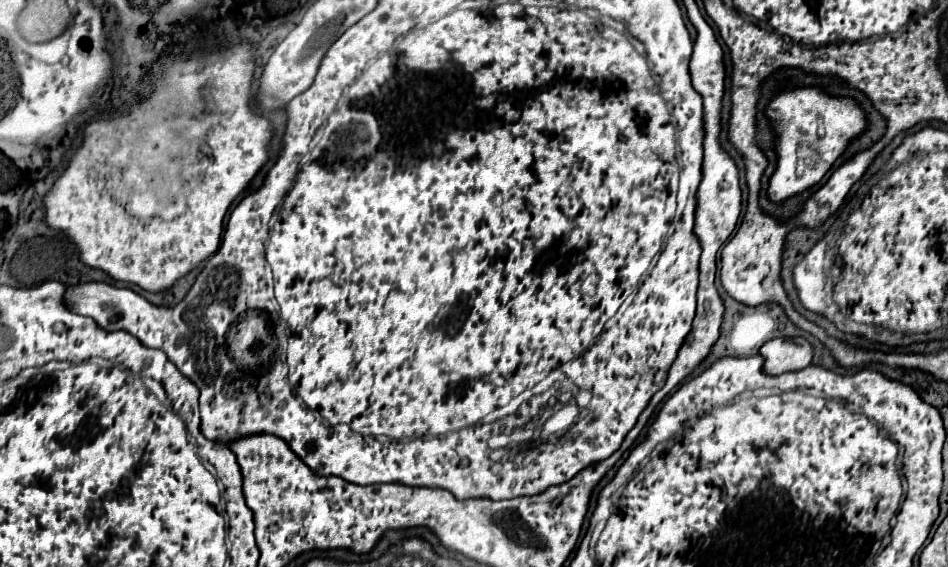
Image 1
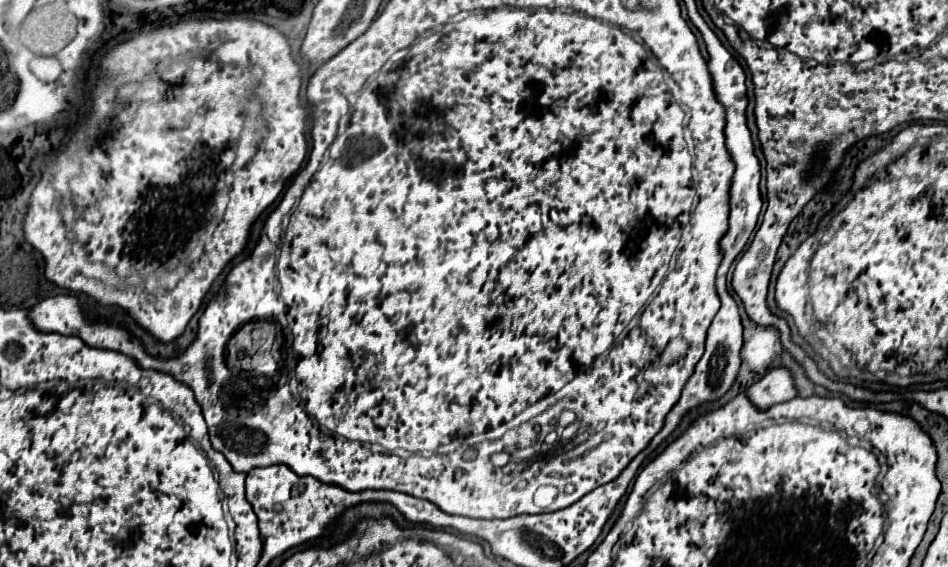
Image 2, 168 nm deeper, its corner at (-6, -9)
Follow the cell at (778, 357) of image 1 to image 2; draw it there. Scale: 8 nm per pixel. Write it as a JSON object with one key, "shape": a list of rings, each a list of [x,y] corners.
{"shape":[[[774,367],[750,387],[748,395],[754,405],[758,405],[760,409],[768,409],[776,403],[796,397],[798,389],[794,383],[794,375],[788,367]]]}

